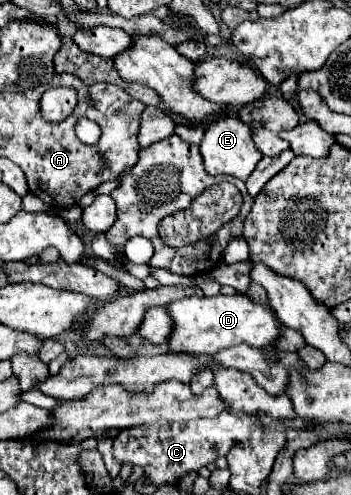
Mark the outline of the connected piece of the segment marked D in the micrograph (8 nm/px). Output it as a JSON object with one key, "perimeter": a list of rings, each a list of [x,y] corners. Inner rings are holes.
{"perimeter":[[[237,292],[233,296],[217,294],[213,298],[187,296],[173,306],[165,306],[173,320],[173,334],[167,346],[175,352],[195,352],[195,354],[215,354],[219,350],[249,344],[249,346],[271,346],[281,338],[281,328],[273,306],[267,302],[253,302],[249,296]]]}

